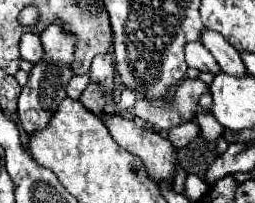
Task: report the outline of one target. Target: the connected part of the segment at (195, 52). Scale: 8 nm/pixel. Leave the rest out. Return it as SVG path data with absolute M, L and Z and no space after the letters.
M199 41L185 45L185 59L187 59L189 67L195 67L199 71L207 71L207 73L213 73L213 75L217 75L221 71L217 61L213 59L213 55Z

